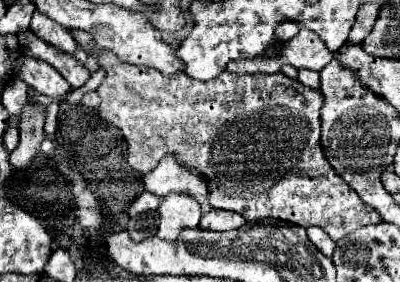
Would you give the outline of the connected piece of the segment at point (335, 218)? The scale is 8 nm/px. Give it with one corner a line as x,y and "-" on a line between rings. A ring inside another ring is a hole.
75,30
73,36
81,48
85,48
89,54
99,56
99,66
107,72
105,80
97,88
101,96
99,116
123,130
129,152
127,162
133,170
147,174
159,164
165,154
173,152
177,154
179,162
193,166
211,182
219,180
219,186
211,186
211,208
237,212
245,220
277,218
305,228
321,226
329,232
333,240
341,240
343,236
363,226
381,222
379,214
375,214
375,210
369,210
369,206
365,206
357,198
357,192
349,190
343,178
337,176
335,170
331,170
329,162
325,162
325,154
319,144
319,90
307,88
299,80
291,80
281,72
269,76
235,76
229,72
221,72
221,76
207,82
191,80
187,74
181,72
175,76
163,76
155,68
125,64
115,54
99,50
85,32

